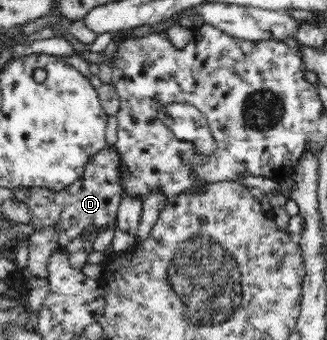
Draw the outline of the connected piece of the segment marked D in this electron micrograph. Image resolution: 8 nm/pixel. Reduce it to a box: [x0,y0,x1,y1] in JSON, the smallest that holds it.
[26,144,123,247]

